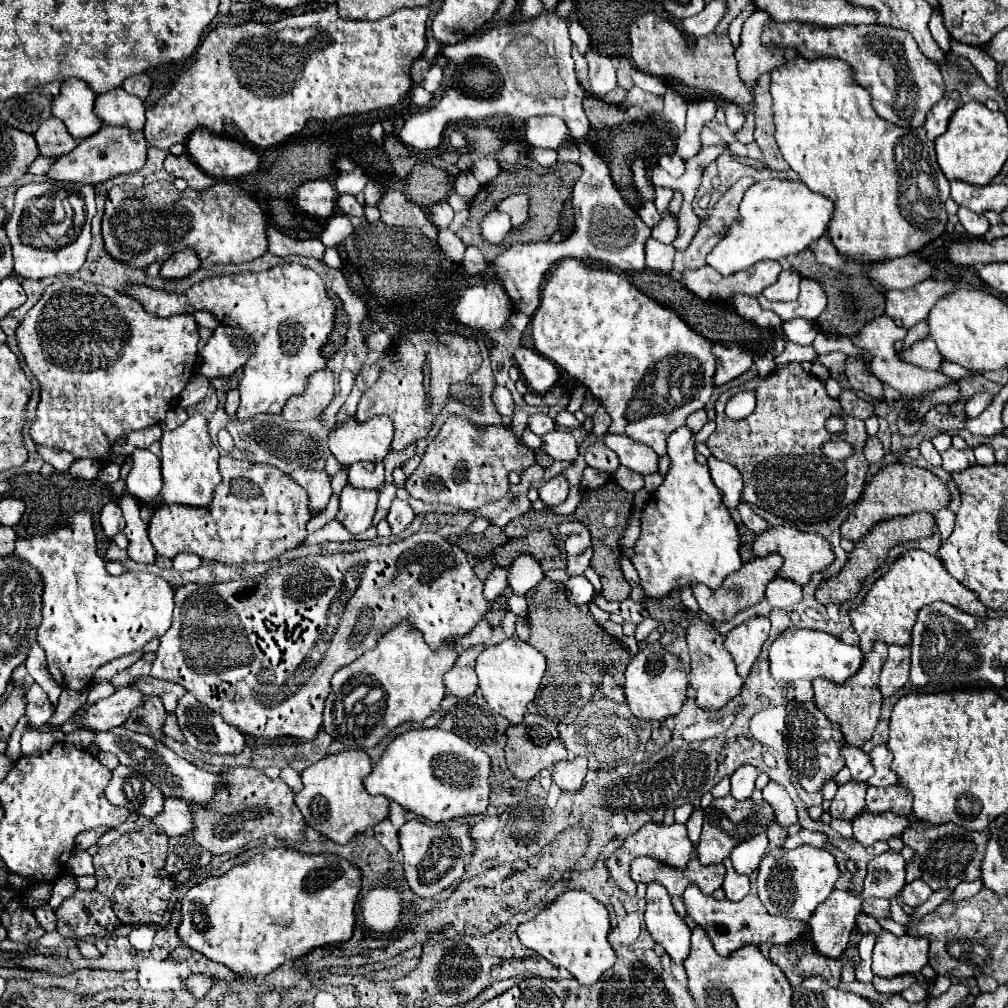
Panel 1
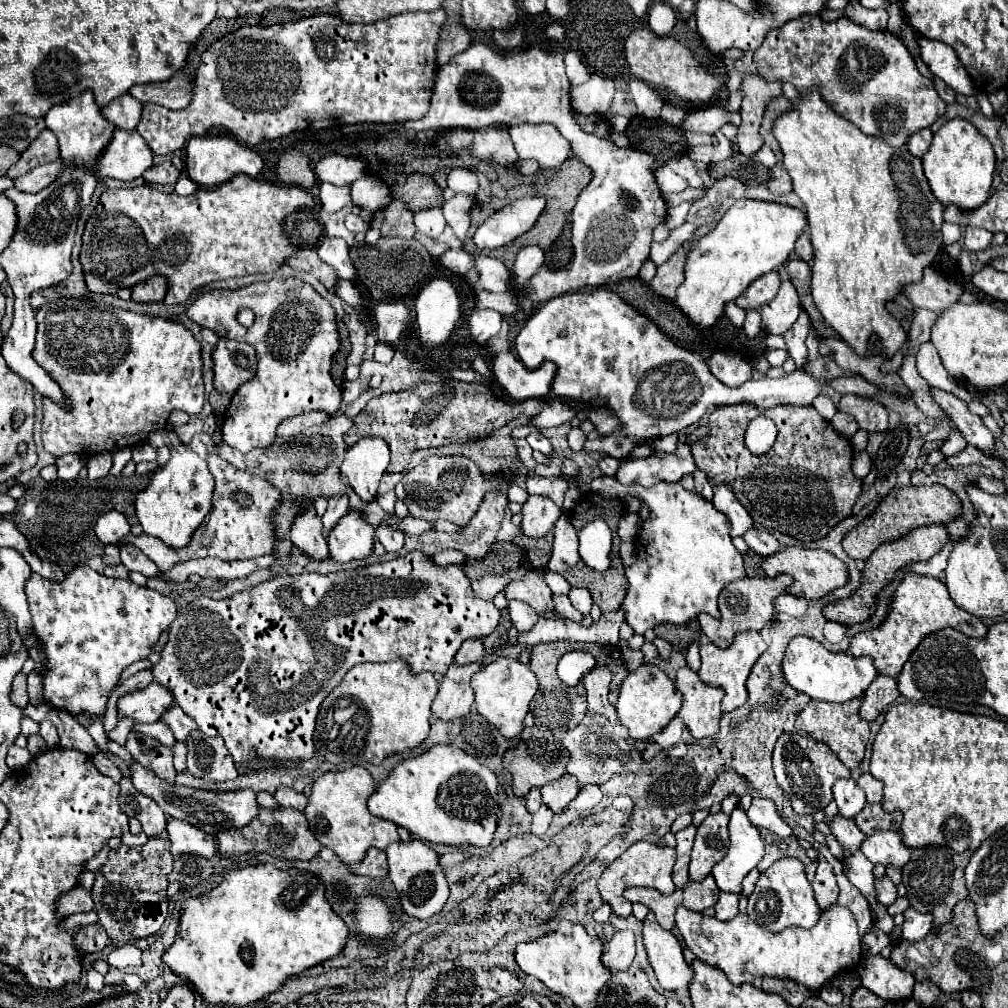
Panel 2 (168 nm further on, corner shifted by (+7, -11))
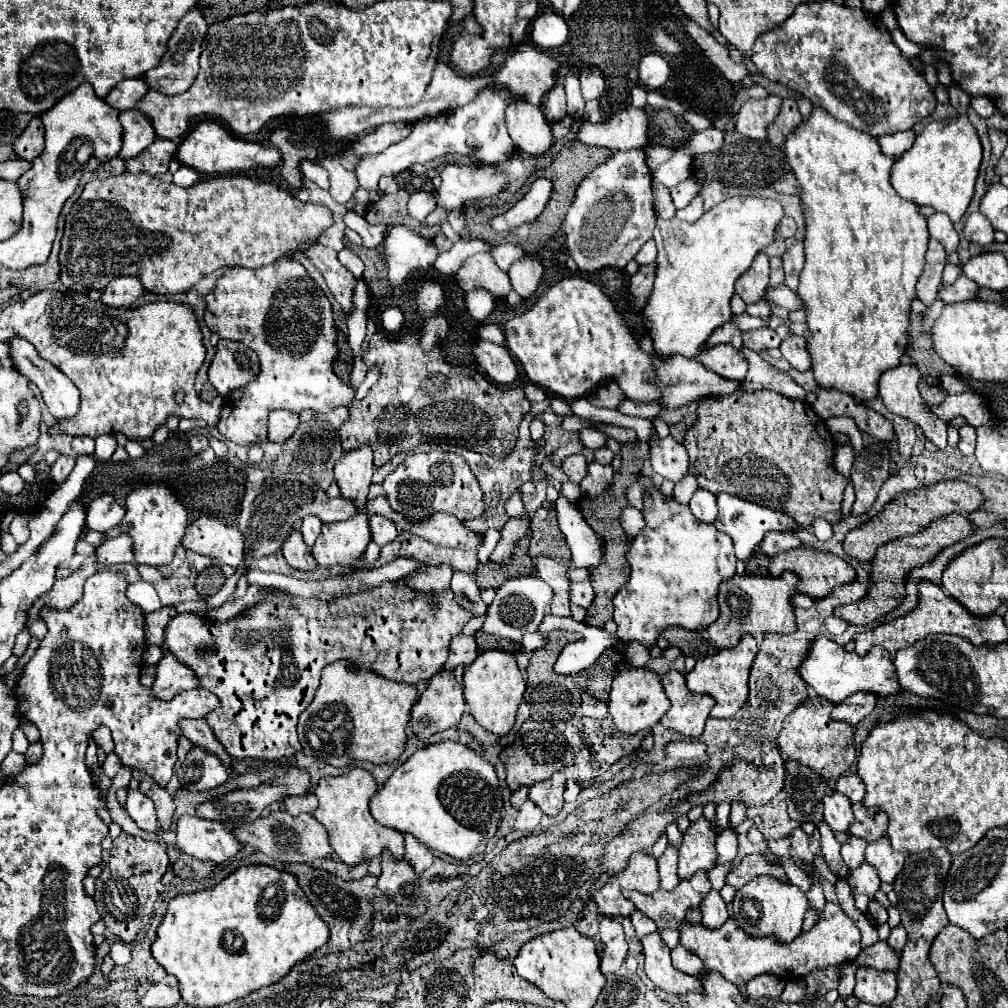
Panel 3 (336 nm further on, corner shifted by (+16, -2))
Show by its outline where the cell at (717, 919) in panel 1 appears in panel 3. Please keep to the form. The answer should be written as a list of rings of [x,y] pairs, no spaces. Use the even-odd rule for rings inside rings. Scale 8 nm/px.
[[[826,902],[822,918],[812,926],[812,930],[802,932],[790,944],[776,940],[776,936],[750,936],[746,934],[734,918],[728,918],[722,928],[710,930],[704,924],[680,922],[680,944],[694,952],[708,970],[720,972],[732,984],[744,984],[760,974],[774,974],[780,978],[804,978],[814,970],[824,970],[830,966],[838,966],[842,962],[856,960],[860,948],[860,930],[854,922],[842,912],[842,908],[834,902]]]

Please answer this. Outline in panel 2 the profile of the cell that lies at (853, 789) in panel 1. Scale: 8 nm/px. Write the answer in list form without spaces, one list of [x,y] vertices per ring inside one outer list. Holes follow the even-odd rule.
[[[835,817],[835,821],[829,827],[831,827],[831,833],[835,835],[835,839],[839,841],[839,845],[843,847],[843,861],[849,859],[855,851],[861,849],[861,843],[863,843],[865,835],[857,829],[853,819]]]

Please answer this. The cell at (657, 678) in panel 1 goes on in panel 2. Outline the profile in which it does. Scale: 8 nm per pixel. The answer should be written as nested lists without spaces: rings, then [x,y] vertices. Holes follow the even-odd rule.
[[[641,665],[637,671],[629,673],[621,685],[617,715],[619,715],[619,721],[627,727],[629,737],[643,741],[663,731],[667,723],[677,715],[679,705],[681,705],[681,693],[677,691],[675,683],[657,665]]]

